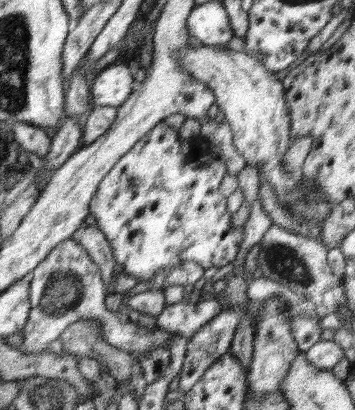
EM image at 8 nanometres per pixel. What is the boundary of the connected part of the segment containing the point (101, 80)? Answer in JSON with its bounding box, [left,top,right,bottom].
[93,60,132,107]

